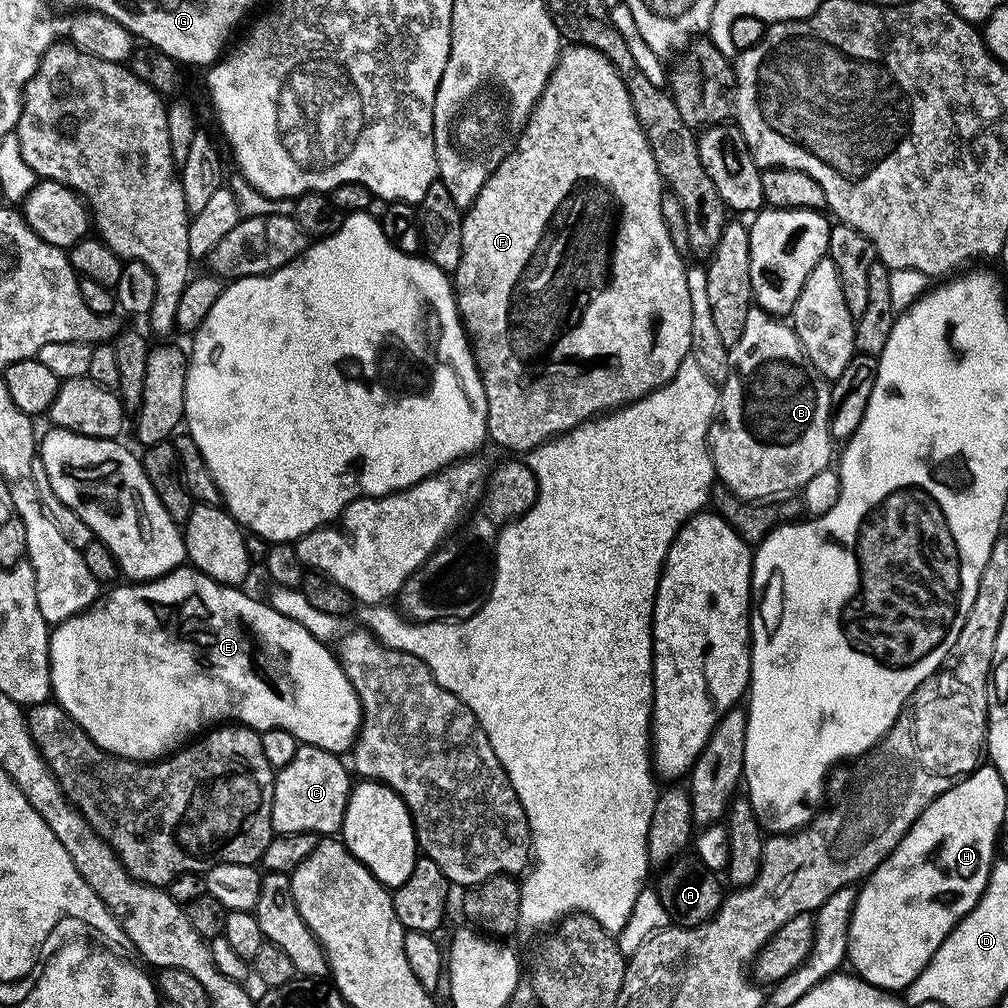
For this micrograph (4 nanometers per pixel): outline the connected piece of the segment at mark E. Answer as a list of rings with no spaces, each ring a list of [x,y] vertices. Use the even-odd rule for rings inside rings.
[[[191,566],[177,568],[176,571],[160,580],[151,582],[136,582],[132,588],[116,586],[112,592],[103,597],[97,604],[76,616],[65,624],[59,625],[52,632],[50,646],[50,662],[52,663],[52,695],[55,703],[86,730],[88,737],[102,750],[112,756],[121,756],[123,760],[137,762],[156,762],[167,758],[177,750],[183,749],[193,738],[199,737],[205,730],[213,726],[223,725],[232,721],[245,728],[254,728],[259,733],[272,730],[289,731],[301,745],[309,748],[321,748],[337,754],[351,753],[360,737],[360,727],[364,725],[364,708],[360,704],[360,696],[354,690],[350,678],[345,674],[337,653],[332,652],[325,641],[318,639],[306,626],[297,620],[286,618],[272,608],[271,603],[255,600],[247,596],[240,588],[227,588],[224,584],[214,582],[208,576],[202,575]]]

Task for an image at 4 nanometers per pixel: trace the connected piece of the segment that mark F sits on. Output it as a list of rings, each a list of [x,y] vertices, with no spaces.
[[[581,44],[565,47],[524,133],[464,217],[462,262],[454,273],[454,291],[456,304],[460,307],[460,319],[472,346],[472,357],[486,386],[488,434],[493,445],[496,443],[498,447],[505,448],[508,454],[532,452],[557,436],[565,436],[567,432],[580,428],[589,420],[615,412],[617,408],[657,392],[676,377],[678,370],[682,370],[682,362],[690,359],[694,311],[691,310],[687,286],[689,265],[684,264],[672,241],[672,232],[664,217],[664,192],[666,196],[666,185],[658,170],[654,150],[638,122],[638,114],[634,114],[630,94],[614,62],[610,62],[606,54],[598,54],[598,50]]]

